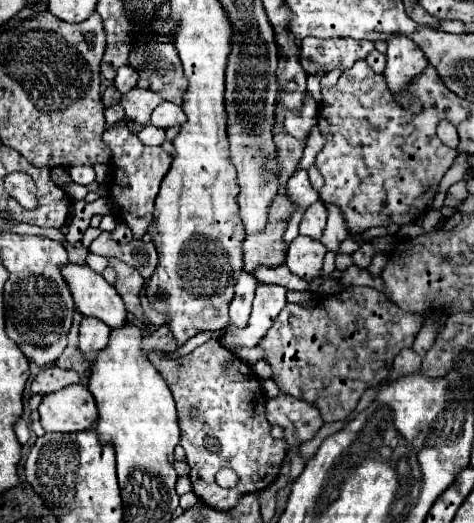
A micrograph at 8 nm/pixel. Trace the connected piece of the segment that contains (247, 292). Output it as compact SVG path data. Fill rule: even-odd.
M242 271L238 281L236 281L236 289L234 289L234 297L230 301L230 323L244 327L248 323L248 315L252 309L252 299L254 299L254 291L256 291L256 277Z

